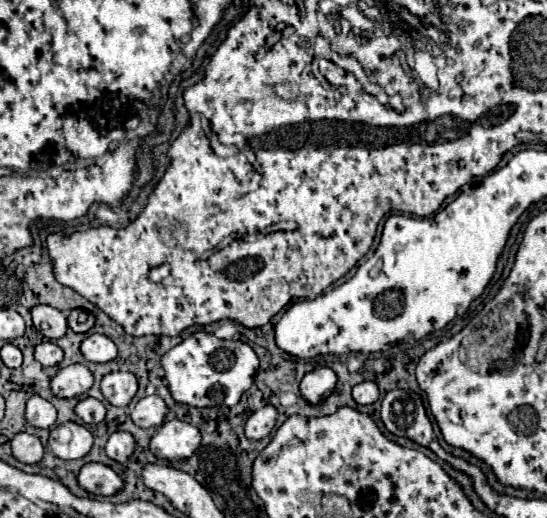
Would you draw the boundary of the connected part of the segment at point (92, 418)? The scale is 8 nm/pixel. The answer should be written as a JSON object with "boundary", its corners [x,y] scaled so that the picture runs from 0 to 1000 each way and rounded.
{"boundary":[[[150,764],[146,776],[139,780],[135,795],[139,795],[139,803],[150,807],[157,819],[179,819],[179,815],[186,815],[190,803],[194,803],[190,780],[186,780],[183,772],[176,772],[176,768],[165,768],[165,764]]]}

